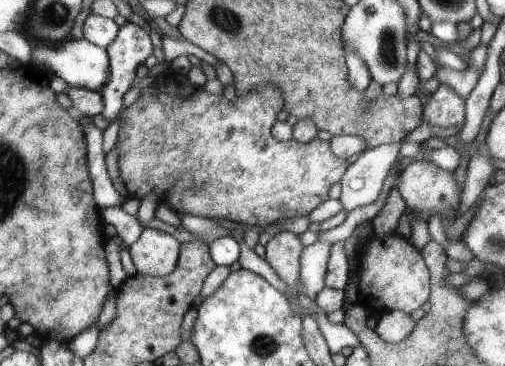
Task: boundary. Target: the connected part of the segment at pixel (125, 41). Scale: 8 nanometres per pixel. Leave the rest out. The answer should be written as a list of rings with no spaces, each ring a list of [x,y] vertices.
[[[128,22],[124,27],[121,27],[115,42],[107,49],[107,55],[110,59],[110,83],[106,83],[102,87],[102,116],[107,120],[109,125],[114,123],[116,115],[120,115],[120,109],[123,107],[123,95],[133,87],[133,83],[137,82],[136,69],[138,65],[146,61],[153,54],[154,48],[150,33],[145,31],[139,25]]]

